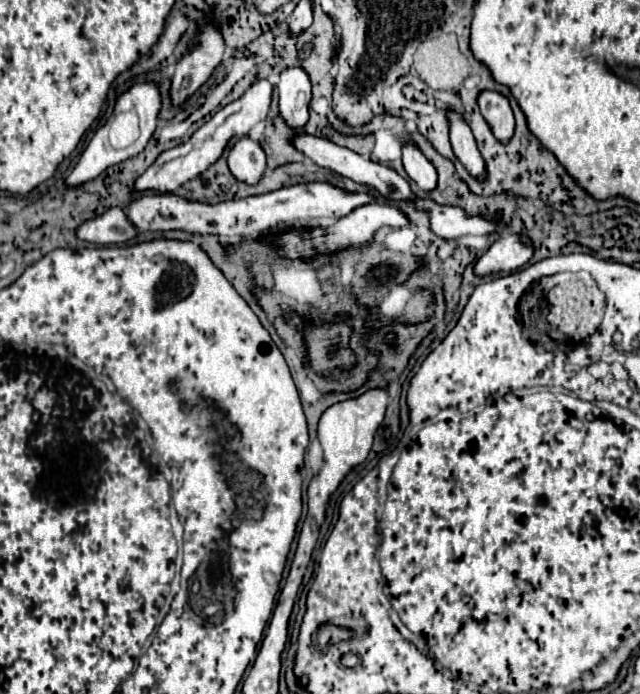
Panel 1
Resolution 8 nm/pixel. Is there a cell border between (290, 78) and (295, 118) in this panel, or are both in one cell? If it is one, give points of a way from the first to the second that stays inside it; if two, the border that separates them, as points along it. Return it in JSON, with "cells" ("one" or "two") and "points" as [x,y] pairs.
{"cells":"one","points":[[290,118]]}

